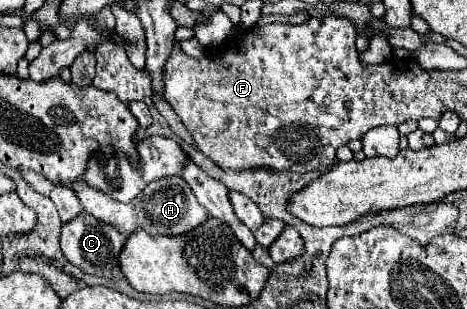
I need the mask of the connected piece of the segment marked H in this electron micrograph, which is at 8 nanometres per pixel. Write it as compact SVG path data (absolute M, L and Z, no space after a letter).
M166 176L166 178L154 180L130 204L120 204L116 200L110 200L108 194L90 190L90 186L84 186L84 182L80 182L80 180L72 182L70 186L78 192L76 196L80 198L80 202L84 206L84 212L88 212L96 218L102 218L104 222L116 226L126 236L132 234L132 230L136 230L136 228L142 228L148 234L186 234L208 218L208 212L204 210L204 206L200 206L200 202L196 200L188 182L180 176Z

